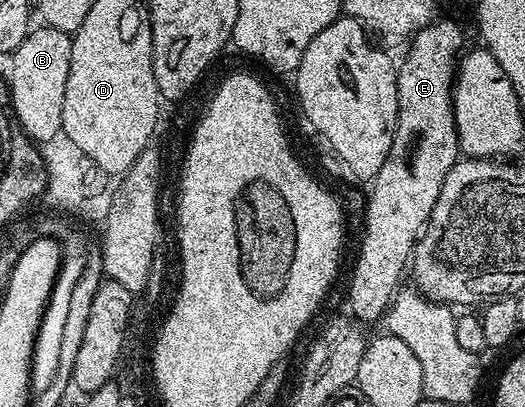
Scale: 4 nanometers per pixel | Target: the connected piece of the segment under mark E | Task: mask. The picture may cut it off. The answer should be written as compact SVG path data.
M434 20L412 35L404 63L399 63L396 72L396 135L386 164L378 168L370 182L372 191L369 189L366 194L364 213L368 220L363 225L352 283L346 293L346 299L364 318L380 320L387 315L398 290L396 285L409 269L412 249L424 233L438 192L442 192L450 168L461 157L452 107L452 83L456 80L458 59L465 49L464 34L458 23L440 21Z

